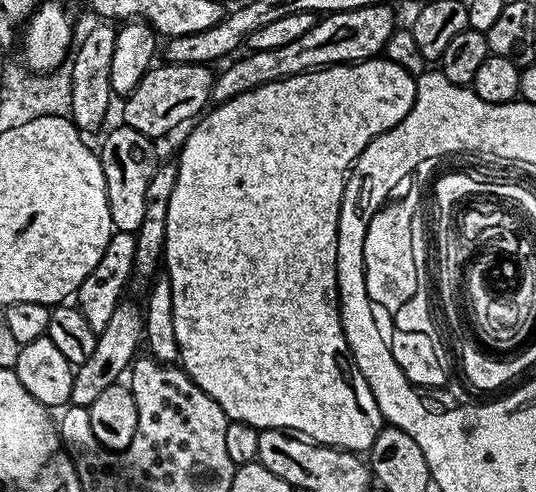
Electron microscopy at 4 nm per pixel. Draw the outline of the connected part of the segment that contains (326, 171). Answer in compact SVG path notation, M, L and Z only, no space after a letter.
M387 59L381 62L381 64L376 63L380 62L361 60L358 64L334 64L331 68L318 68L307 72L299 72L297 76L288 76L285 80L275 80L269 84L258 86L249 92L238 94L234 98L217 103L215 105L216 109L213 107L211 110L205 111L191 125L191 128L193 127L192 133L185 138L184 145L180 148L180 160L177 159L175 161L176 169L178 170L178 182L174 182L174 194L170 194L170 210L166 210L166 238L164 239L164 259L162 261L163 267L166 269L166 275L170 278L170 290L174 298L174 335L178 337L178 350L180 351L179 367L187 372L188 377L203 392L210 394L210 398L214 398L214 402L218 402L218 406L222 406L222 410L227 414L229 421L246 422L250 426L261 430L265 428L283 428L317 444L326 444L330 448L342 448L345 452L354 452L357 454L367 453L371 449L376 436L381 430L382 417L378 410L378 402L374 402L374 394L370 390L370 386L366 386L366 378L362 378L358 366L352 361L348 350L348 343L344 337L344 327L340 321L340 306L336 286L340 207L342 206L342 198L344 197L344 187L348 184L348 174L352 171L352 166L356 163L357 158L362 154L362 150L366 150L366 146L373 138L381 136L386 130L390 130L395 124L402 122L402 118L406 118L406 114L416 97L416 76L413 73L402 70L402 66L398 66Z

